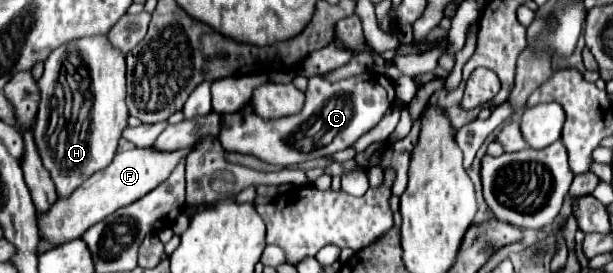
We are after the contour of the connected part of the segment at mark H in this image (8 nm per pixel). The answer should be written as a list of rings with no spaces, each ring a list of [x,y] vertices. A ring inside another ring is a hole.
[[[90,36],[70,42],[68,46],[62,46],[56,52],[52,52],[52,56],[46,60],[44,74],[38,80],[40,104],[32,134],[42,164],[54,180],[58,198],[68,198],[74,192],[74,188],[78,188],[94,172],[106,168],[114,158],[118,140],[122,138],[122,132],[128,126],[130,116],[126,106],[124,72],[124,56],[112,44],[108,44],[106,36]],[[72,50],[80,54],[82,66],[88,70],[88,86],[80,88],[80,92],[76,94],[68,94],[68,90],[58,90],[62,62]]]

